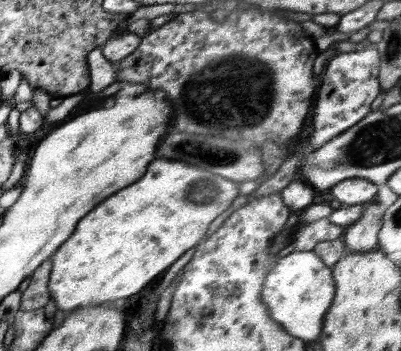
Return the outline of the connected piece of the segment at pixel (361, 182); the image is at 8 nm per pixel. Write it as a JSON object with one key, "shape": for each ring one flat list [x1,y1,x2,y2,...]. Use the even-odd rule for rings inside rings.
{"shape":[[348,178,330,188,335,202,344,205,358,205,369,202,377,195,379,185,366,178]]}

